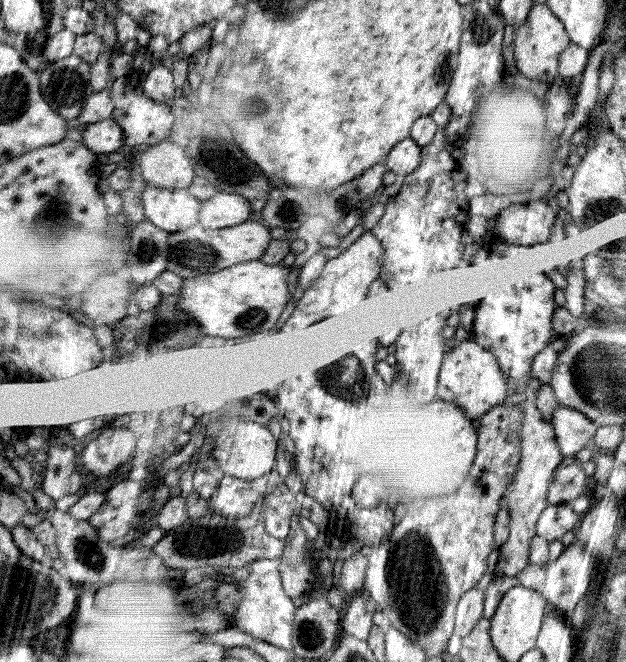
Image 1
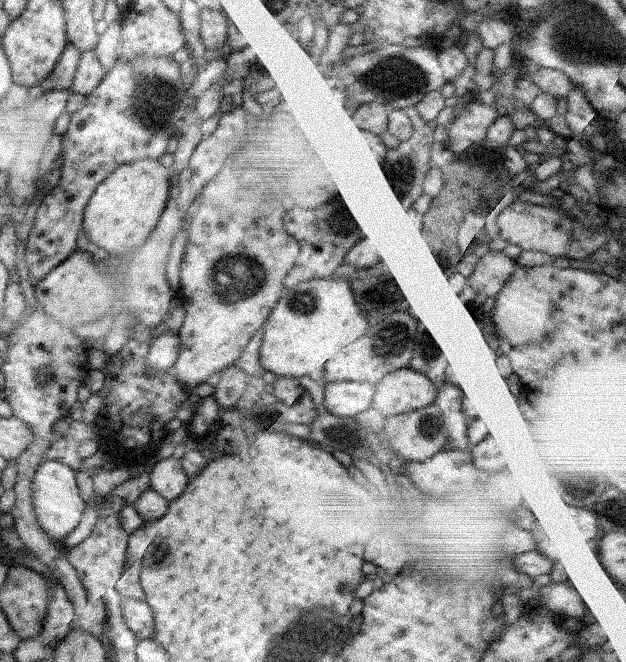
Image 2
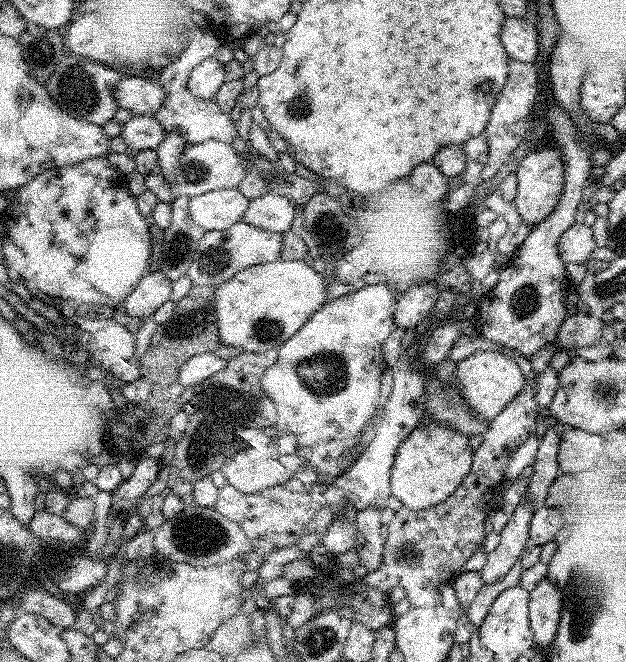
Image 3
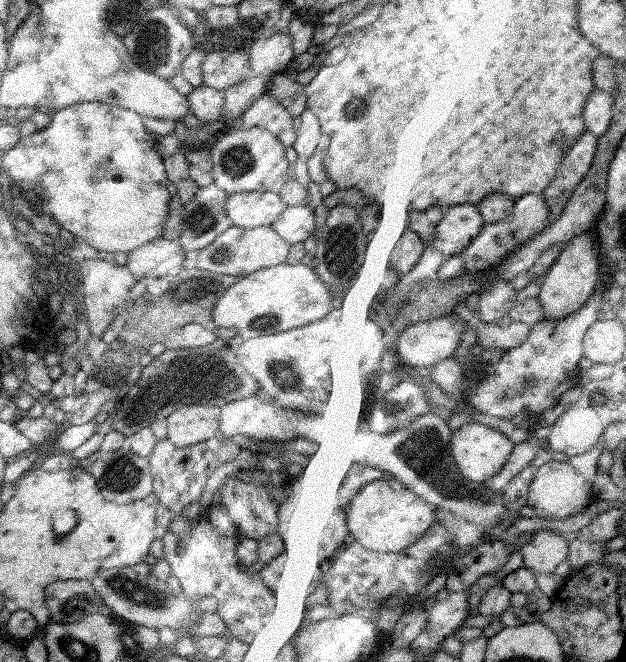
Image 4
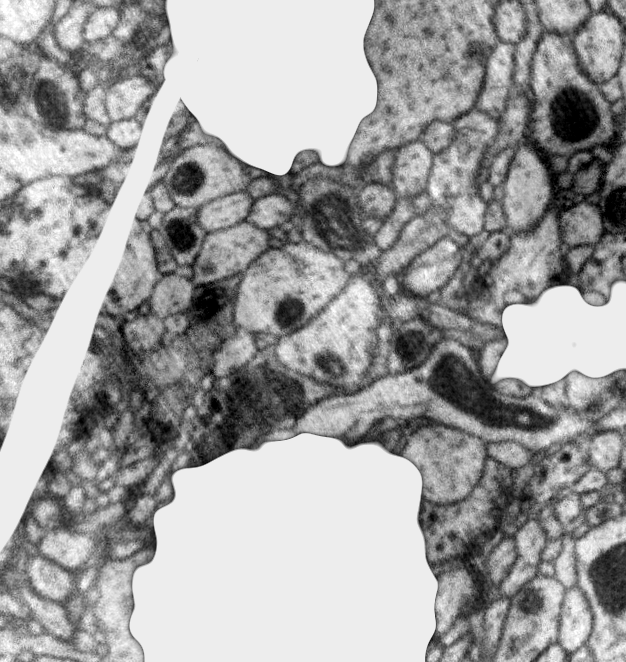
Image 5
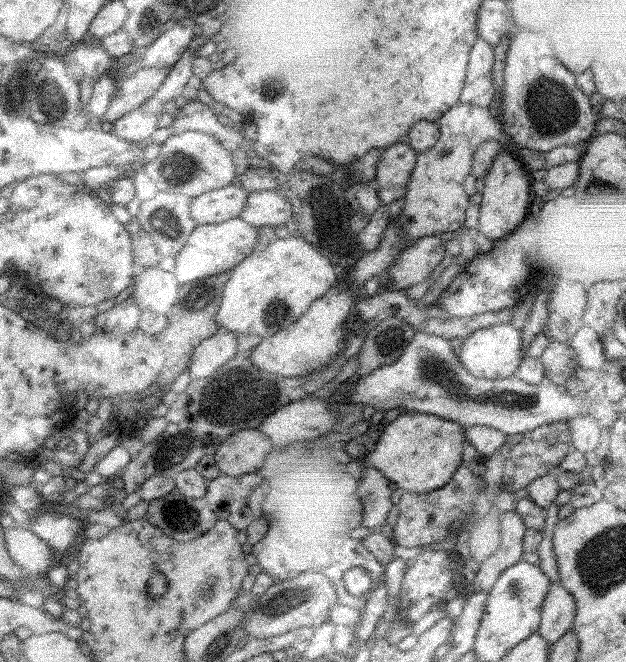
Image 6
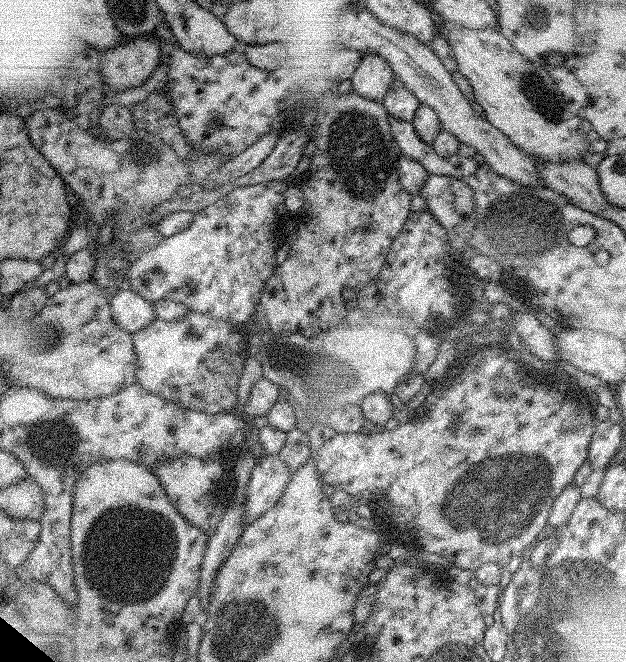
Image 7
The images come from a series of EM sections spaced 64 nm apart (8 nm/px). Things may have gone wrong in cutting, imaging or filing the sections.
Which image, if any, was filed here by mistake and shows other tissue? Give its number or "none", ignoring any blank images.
7

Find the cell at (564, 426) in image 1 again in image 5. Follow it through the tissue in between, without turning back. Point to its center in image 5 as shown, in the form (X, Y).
(604, 450)

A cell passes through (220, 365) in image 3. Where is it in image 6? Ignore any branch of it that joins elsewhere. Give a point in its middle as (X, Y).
(213, 353)

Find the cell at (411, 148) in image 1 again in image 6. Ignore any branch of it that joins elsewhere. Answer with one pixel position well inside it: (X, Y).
(396, 167)

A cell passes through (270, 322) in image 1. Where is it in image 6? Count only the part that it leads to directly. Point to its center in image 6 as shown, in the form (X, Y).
(278, 283)

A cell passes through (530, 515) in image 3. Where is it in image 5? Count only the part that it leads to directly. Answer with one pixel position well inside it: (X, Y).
(531, 540)

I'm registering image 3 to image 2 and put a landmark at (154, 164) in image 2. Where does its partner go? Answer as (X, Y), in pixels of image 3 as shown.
(406, 499)

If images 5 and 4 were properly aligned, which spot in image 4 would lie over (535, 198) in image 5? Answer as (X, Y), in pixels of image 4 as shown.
(570, 299)

